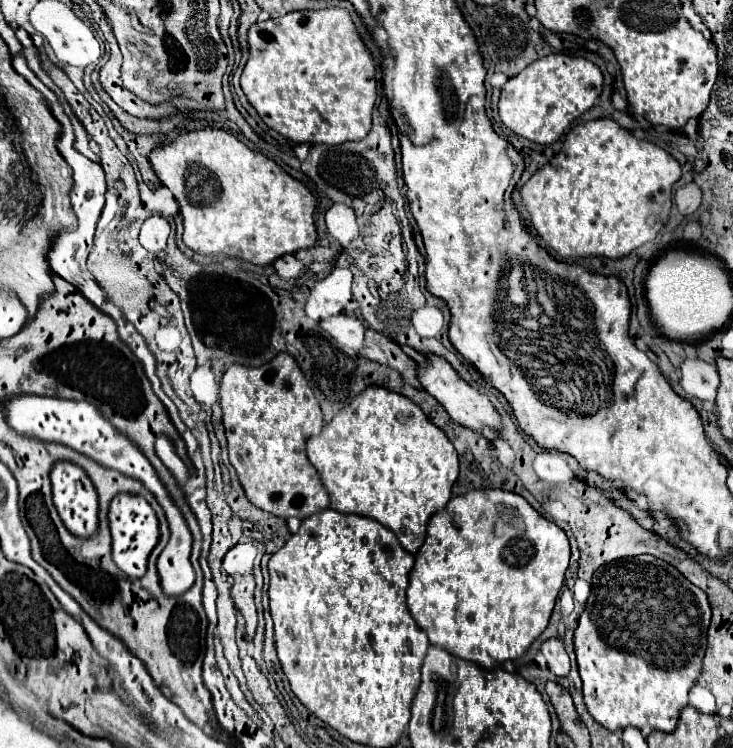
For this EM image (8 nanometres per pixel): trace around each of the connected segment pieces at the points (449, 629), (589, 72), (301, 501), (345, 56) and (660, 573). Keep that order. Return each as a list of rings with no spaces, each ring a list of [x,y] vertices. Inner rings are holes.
[[[472,490],[464,496],[456,496],[448,502],[448,506],[440,512],[436,512],[430,522],[428,522],[428,532],[426,532],[426,540],[422,544],[422,548],[416,554],[416,564],[410,572],[410,586],[408,586],[408,610],[412,614],[412,618],[416,620],[416,624],[428,634],[428,640],[432,646],[440,646],[446,652],[450,652],[452,656],[458,656],[462,660],[470,660],[476,662],[478,666],[492,670],[496,666],[500,666],[504,660],[516,660],[520,658],[530,644],[544,632],[544,628],[548,626],[550,614],[554,610],[558,592],[564,584],[564,572],[568,568],[568,560],[570,560],[570,544],[568,538],[564,534],[562,528],[558,528],[554,522],[546,520],[540,516],[540,512],[536,512],[522,496],[514,494],[514,492],[506,492],[506,490]],[[502,508],[510,508],[516,512],[516,522],[506,522],[504,518],[500,518],[500,510]]]
[[[548,54],[506,82],[500,94],[498,112],[504,126],[514,134],[536,144],[552,144],[596,102],[600,92],[602,72],[596,64],[568,54]]]
[[[278,354],[272,364],[260,368],[246,368],[240,364],[230,366],[220,382],[220,404],[224,410],[224,428],[228,438],[228,454],[230,462],[236,468],[238,480],[252,504],[258,508],[282,516],[282,518],[298,518],[306,520],[308,516],[322,512],[330,506],[330,496],[306,456],[306,440],[316,436],[324,428],[322,412],[314,392],[310,390],[304,374],[300,372],[296,360],[288,354]]]
[[[346,8],[298,10],[282,18],[256,22],[248,32],[248,44],[250,58],[242,70],[240,84],[248,102],[272,130],[296,144],[342,144],[362,140],[370,132],[376,102],[376,64]]]
[[[634,556],[600,566],[592,578],[586,610],[574,630],[574,652],[590,716],[612,732],[628,726],[674,732],[680,712],[688,704],[688,692],[702,670],[708,626],[708,596],[668,562],[654,556]]]

